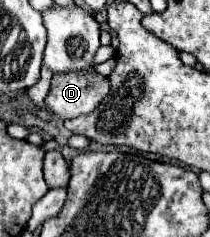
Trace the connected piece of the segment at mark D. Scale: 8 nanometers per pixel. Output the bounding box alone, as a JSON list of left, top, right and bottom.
[45,69,109,119]

